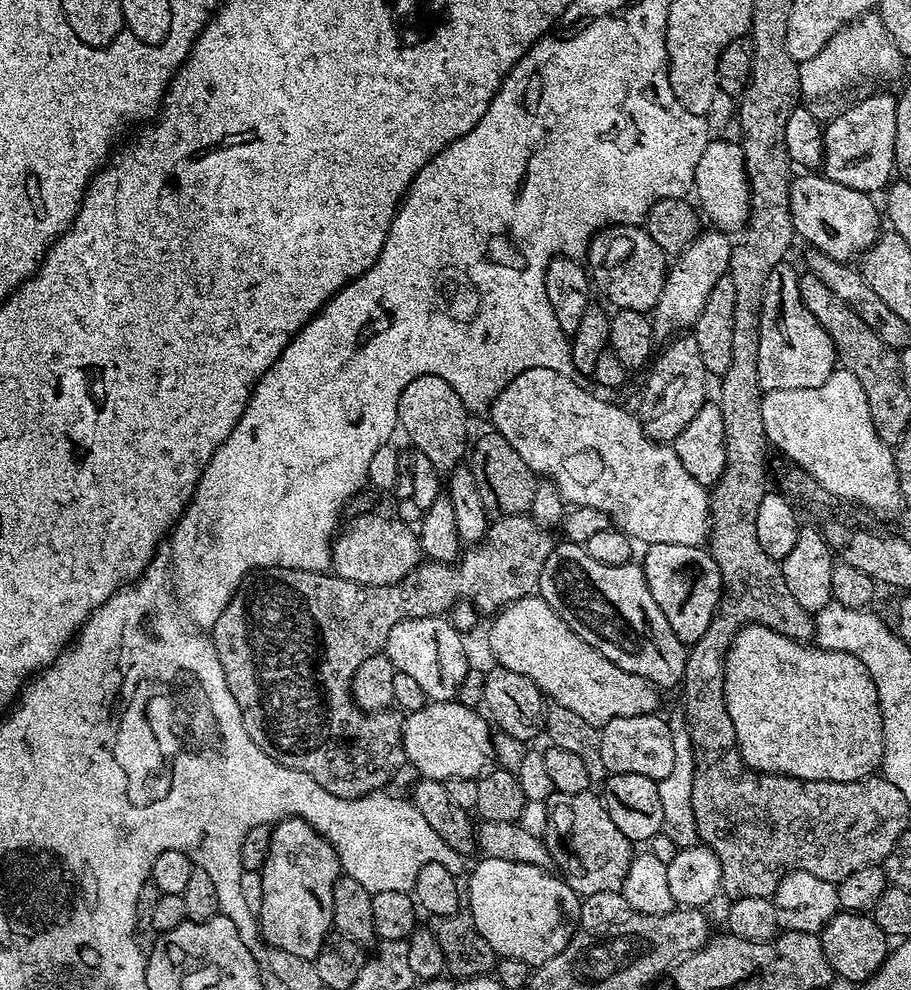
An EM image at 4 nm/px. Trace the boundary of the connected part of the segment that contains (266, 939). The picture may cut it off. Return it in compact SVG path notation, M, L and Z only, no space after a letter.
M296 816L287 817L271 829L272 841L260 868L262 880L262 910L258 917L260 934L265 945L298 954L298 958L315 961L318 950L333 931L334 882L342 875L336 848L318 830Z

